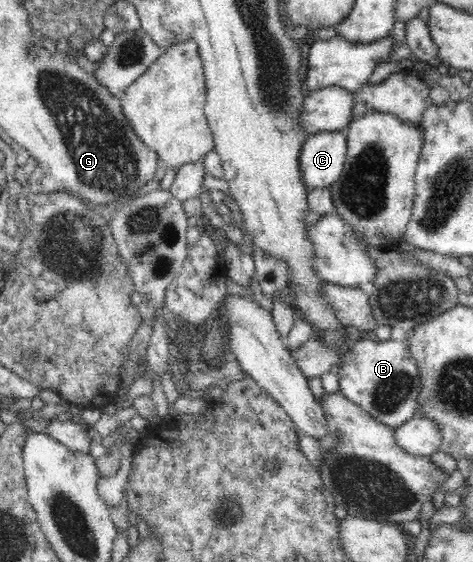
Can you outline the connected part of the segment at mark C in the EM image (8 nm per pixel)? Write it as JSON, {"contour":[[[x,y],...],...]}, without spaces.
{"contour":[[[346,130],[308,136],[299,156],[299,169],[307,190],[330,187],[337,182],[343,172],[347,150]]]}

